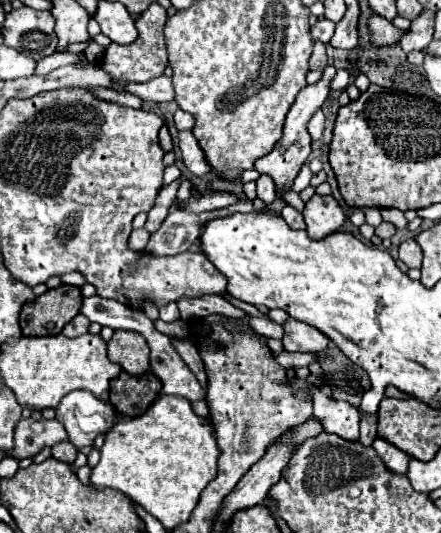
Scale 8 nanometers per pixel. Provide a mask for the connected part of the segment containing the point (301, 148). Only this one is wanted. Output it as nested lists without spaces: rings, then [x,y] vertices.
[[[328,65],[328,67],[322,71],[322,77],[320,77],[318,83],[308,85],[308,87],[304,87],[304,89],[298,93],[298,97],[296,97],[296,101],[294,101],[294,105],[292,105],[292,109],[290,109],[290,113],[288,113],[288,117],[286,117],[284,135],[282,135],[282,139],[280,139],[280,143],[282,143],[282,147],[284,147],[286,151],[280,153],[280,151],[274,149],[272,153],[268,153],[266,157],[260,157],[260,159],[254,163],[254,169],[256,169],[258,173],[268,173],[270,177],[274,177],[276,189],[290,189],[290,185],[292,185],[294,177],[298,175],[300,167],[306,163],[306,159],[308,159],[308,155],[310,155],[310,133],[306,133],[306,125],[308,125],[308,121],[312,119],[312,115],[314,115],[318,109],[322,109],[324,101],[328,99],[328,95],[330,95],[330,83],[332,83],[334,75],[336,75],[336,69],[334,69],[332,65]]]

